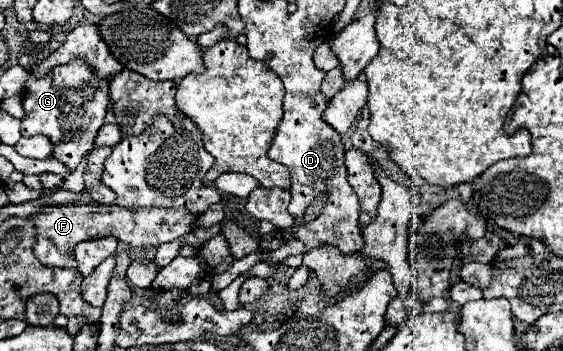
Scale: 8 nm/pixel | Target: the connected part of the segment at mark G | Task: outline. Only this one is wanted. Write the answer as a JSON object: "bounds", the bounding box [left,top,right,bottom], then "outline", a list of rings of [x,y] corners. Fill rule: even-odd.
{"bounds":[22,60,110,172],"outline":[[[74,60],[74,64],[70,62],[66,66],[56,66],[54,72],[40,80],[30,74],[24,92],[26,118],[22,120],[22,136],[46,136],[54,144],[52,156],[66,164],[66,168],[72,172],[94,144],[94,138],[104,124],[108,104],[110,94],[106,82],[98,80],[98,76],[86,64],[82,64],[82,60]]]}

